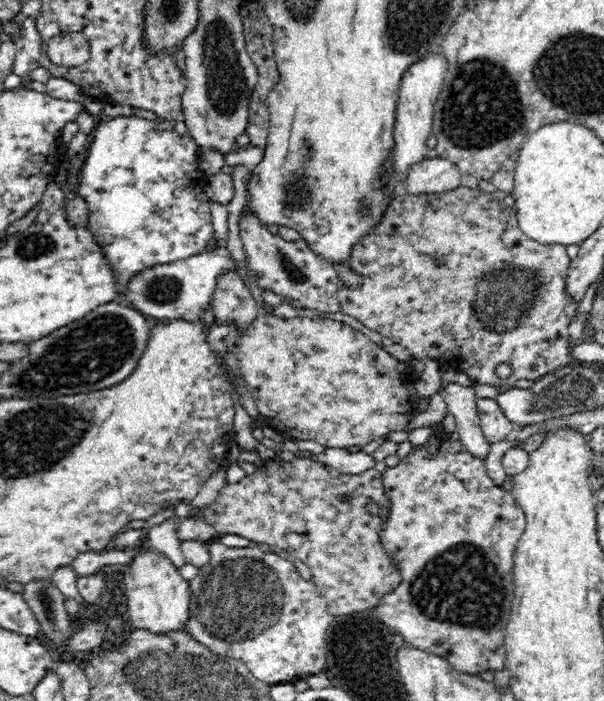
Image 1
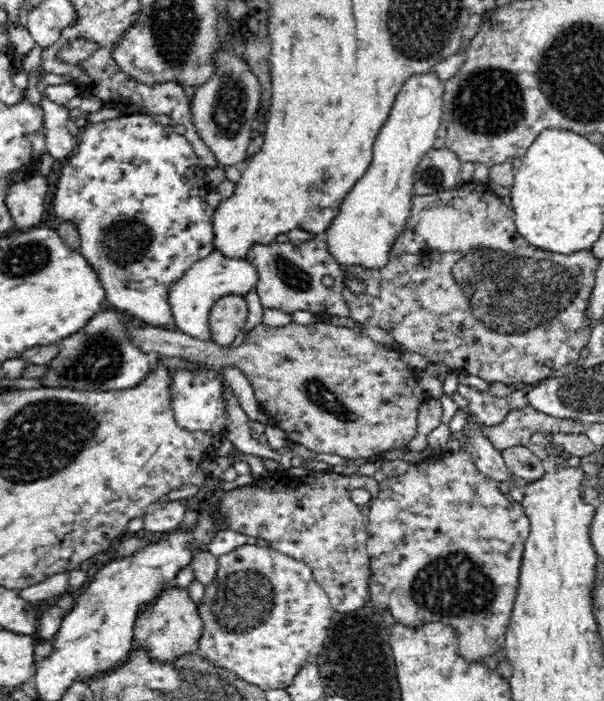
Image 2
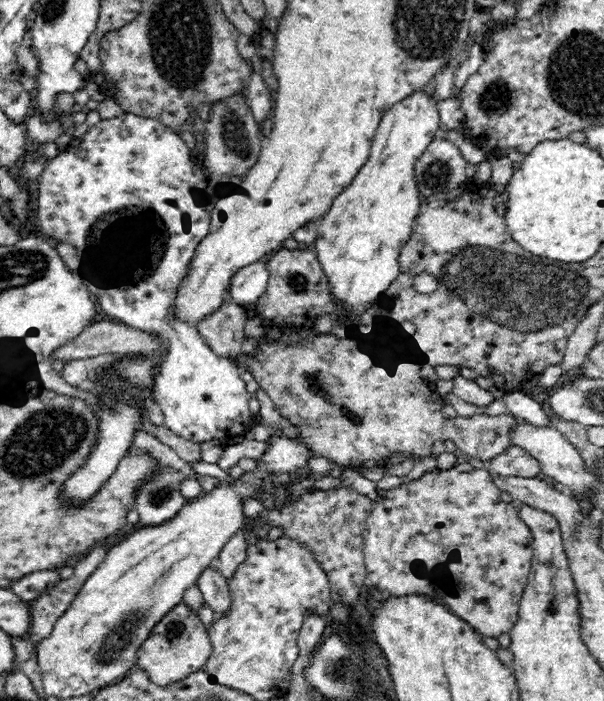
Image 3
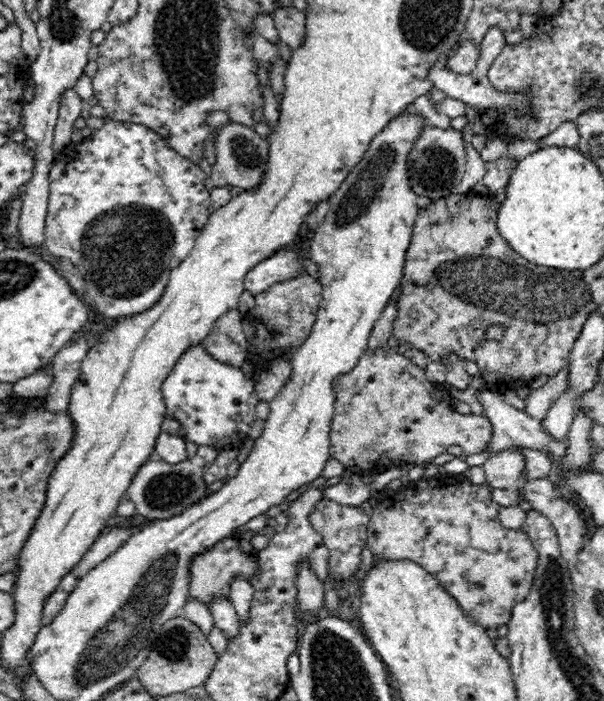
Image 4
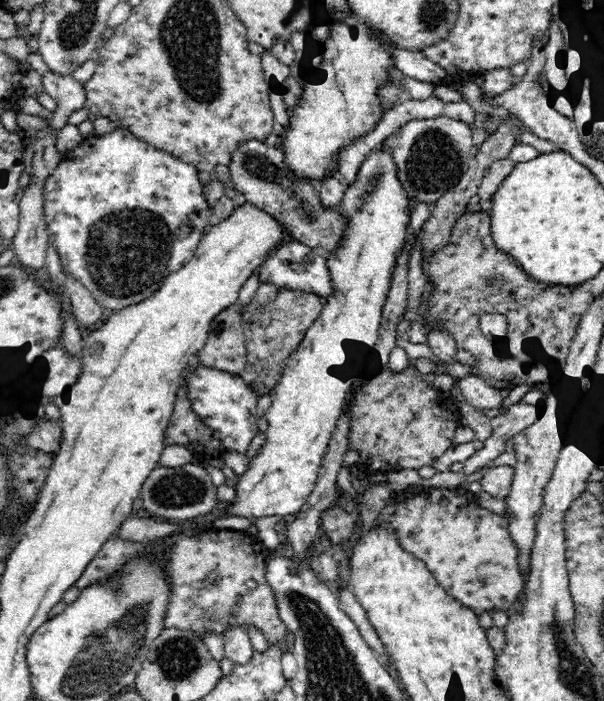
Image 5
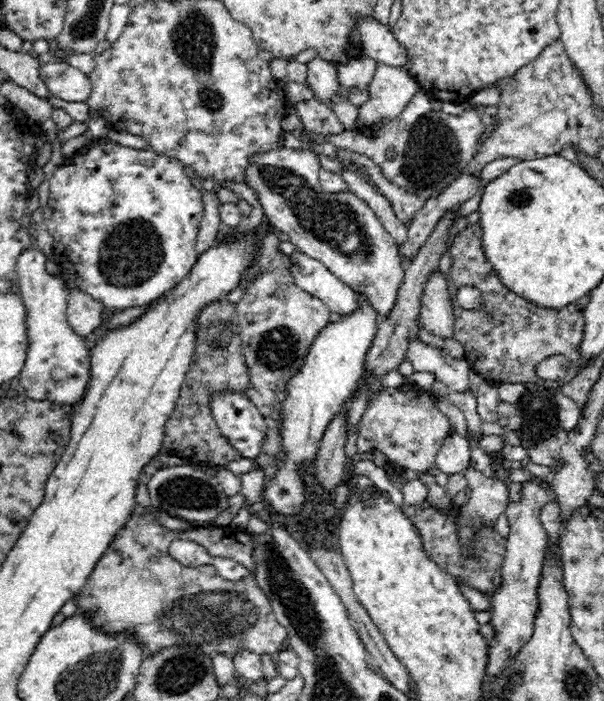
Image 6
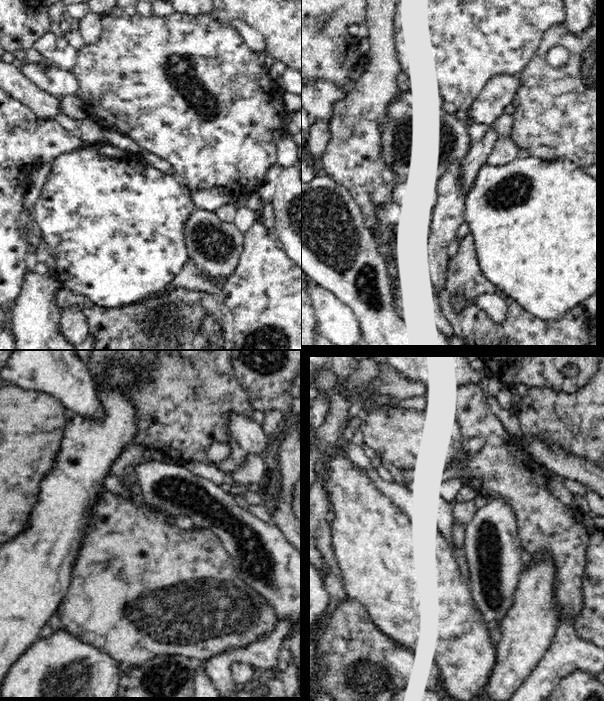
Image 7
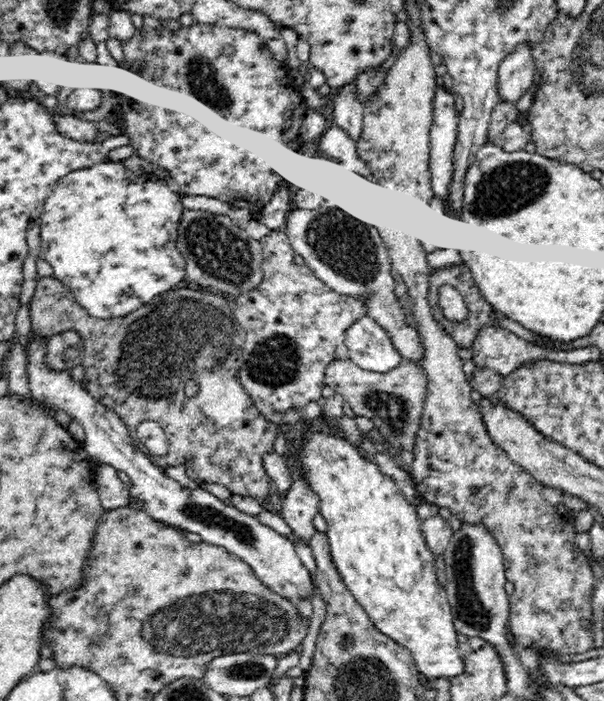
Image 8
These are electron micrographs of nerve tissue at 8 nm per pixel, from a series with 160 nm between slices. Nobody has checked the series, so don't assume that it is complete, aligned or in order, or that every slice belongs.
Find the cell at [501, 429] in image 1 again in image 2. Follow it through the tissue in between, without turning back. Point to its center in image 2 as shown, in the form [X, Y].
[489, 409]

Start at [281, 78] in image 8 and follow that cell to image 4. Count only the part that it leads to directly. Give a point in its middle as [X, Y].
[182, 56]

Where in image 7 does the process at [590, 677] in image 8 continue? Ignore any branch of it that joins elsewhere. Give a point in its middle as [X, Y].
[569, 654]

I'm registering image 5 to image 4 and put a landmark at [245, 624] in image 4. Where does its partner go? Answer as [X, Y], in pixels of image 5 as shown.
[245, 624]

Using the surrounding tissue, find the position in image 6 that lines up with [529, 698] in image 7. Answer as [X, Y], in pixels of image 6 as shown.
[513, 691]

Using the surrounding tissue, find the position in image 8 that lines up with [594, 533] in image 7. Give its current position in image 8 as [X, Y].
[575, 538]

